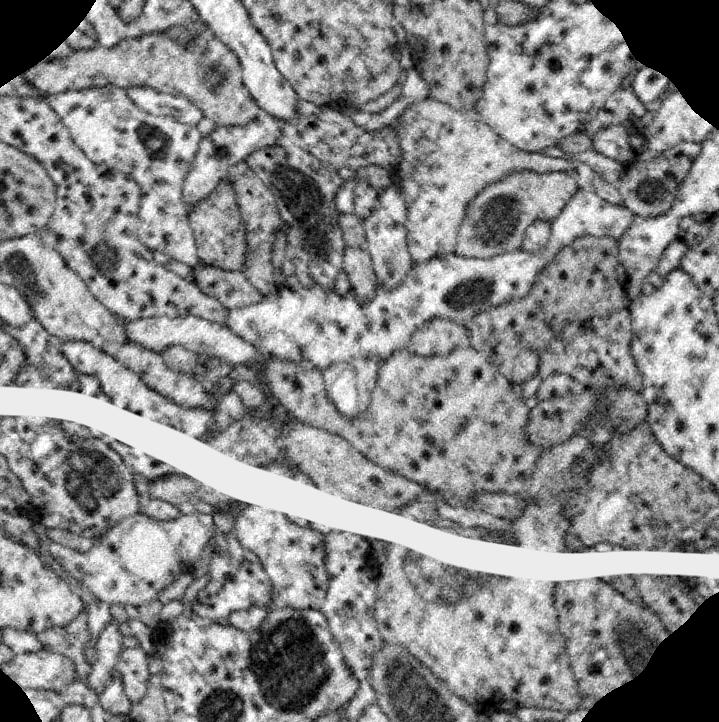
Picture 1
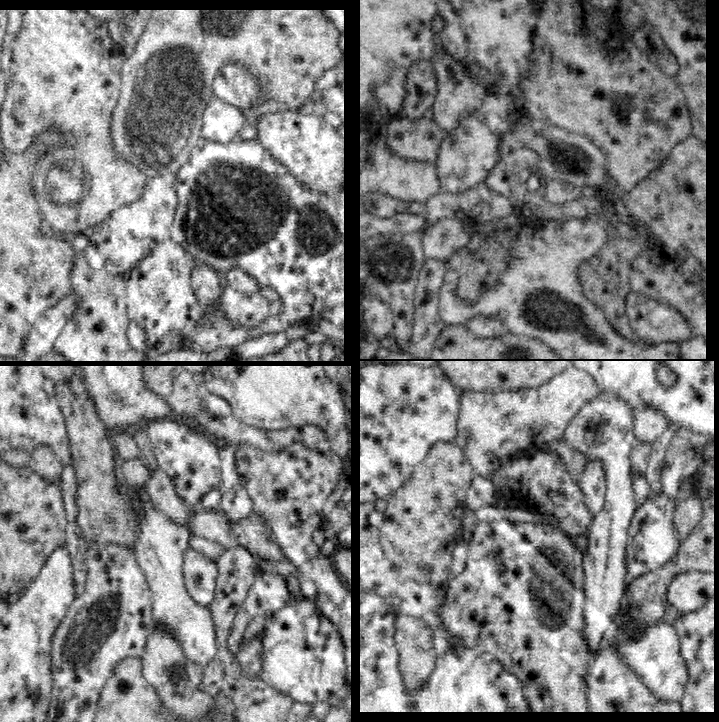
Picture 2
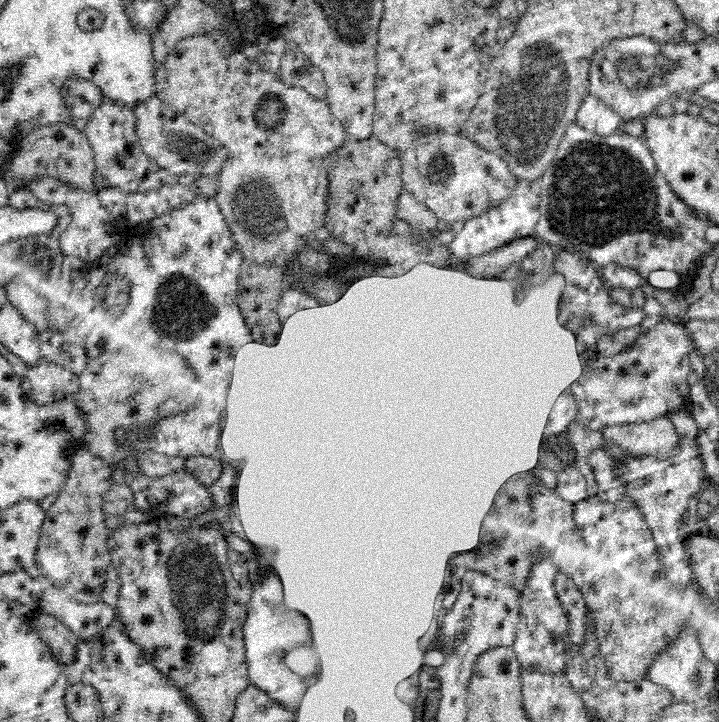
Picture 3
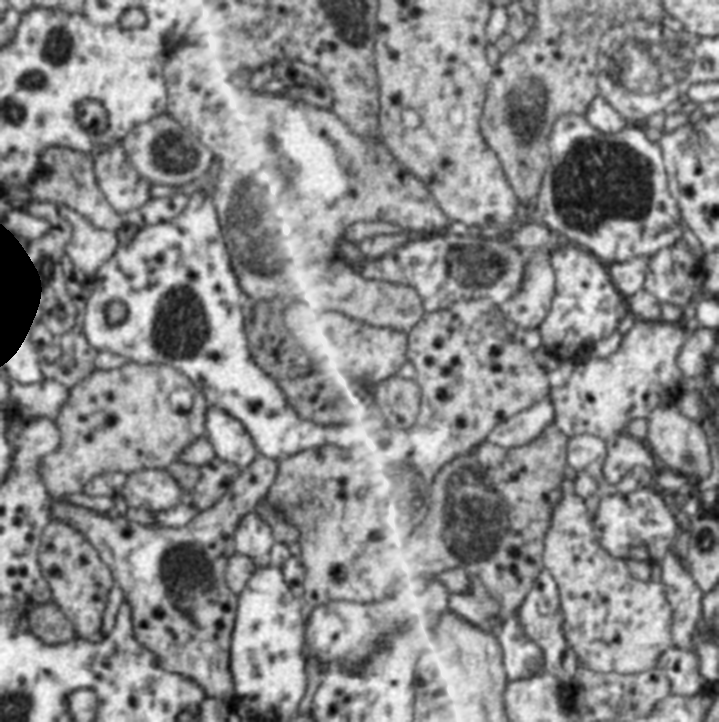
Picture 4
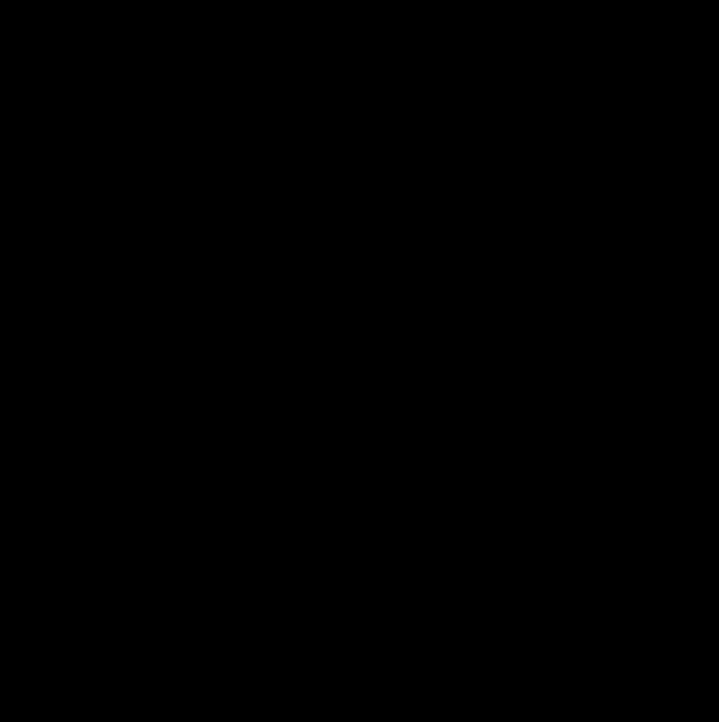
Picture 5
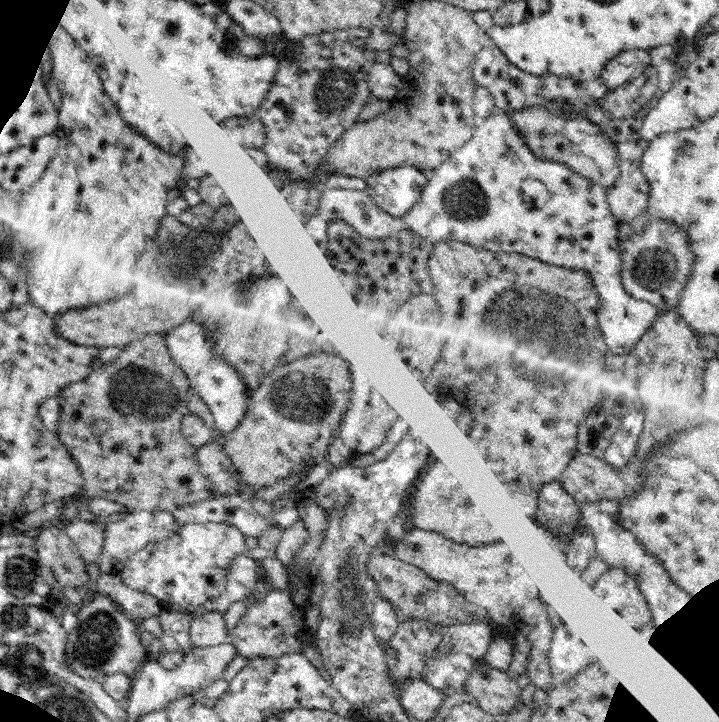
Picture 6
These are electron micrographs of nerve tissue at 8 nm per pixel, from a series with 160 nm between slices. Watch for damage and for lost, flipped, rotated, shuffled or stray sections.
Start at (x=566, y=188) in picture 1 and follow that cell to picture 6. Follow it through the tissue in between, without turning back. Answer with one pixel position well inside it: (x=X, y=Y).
(x=431, y=116)

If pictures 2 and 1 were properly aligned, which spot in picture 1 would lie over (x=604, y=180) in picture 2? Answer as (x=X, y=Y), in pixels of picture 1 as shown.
(x=559, y=413)

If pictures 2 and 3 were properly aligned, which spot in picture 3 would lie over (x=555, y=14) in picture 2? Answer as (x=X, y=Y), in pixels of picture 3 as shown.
(x=204, y=13)

